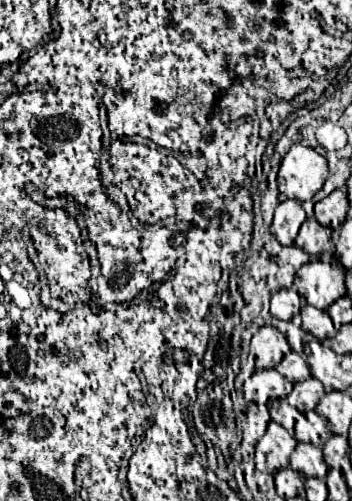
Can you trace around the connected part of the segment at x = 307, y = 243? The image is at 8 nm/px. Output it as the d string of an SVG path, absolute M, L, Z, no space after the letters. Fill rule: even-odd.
M308 217L304 221L304 225L300 227L300 233L298 233L294 243L310 255L320 255L320 253L328 251L330 235L332 235L332 229L320 225L316 221L316 217Z

